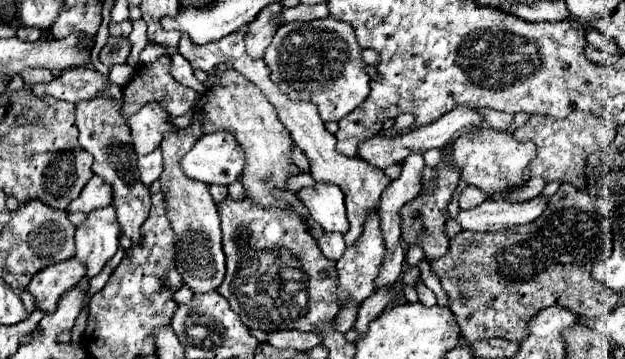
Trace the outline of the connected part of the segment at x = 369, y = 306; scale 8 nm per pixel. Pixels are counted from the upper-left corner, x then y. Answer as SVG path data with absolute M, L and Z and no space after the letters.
M382 286L382 288L374 290L374 294L368 296L360 304L358 318L356 318L356 324L354 324L356 330L358 330L358 336L362 336L368 330L370 320L374 320L382 310L386 310L390 304L396 302L396 296L398 296L396 286Z

